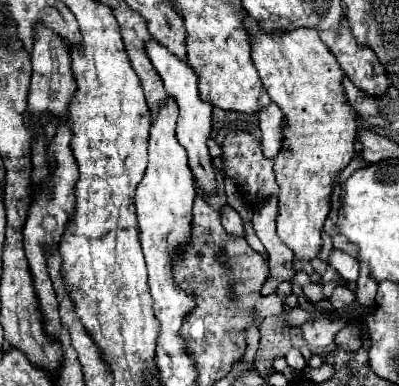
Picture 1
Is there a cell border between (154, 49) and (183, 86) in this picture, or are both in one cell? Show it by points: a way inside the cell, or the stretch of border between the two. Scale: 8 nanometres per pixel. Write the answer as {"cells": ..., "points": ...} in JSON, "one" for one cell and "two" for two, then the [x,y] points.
{"cells":"one","points":[[182,73]]}

